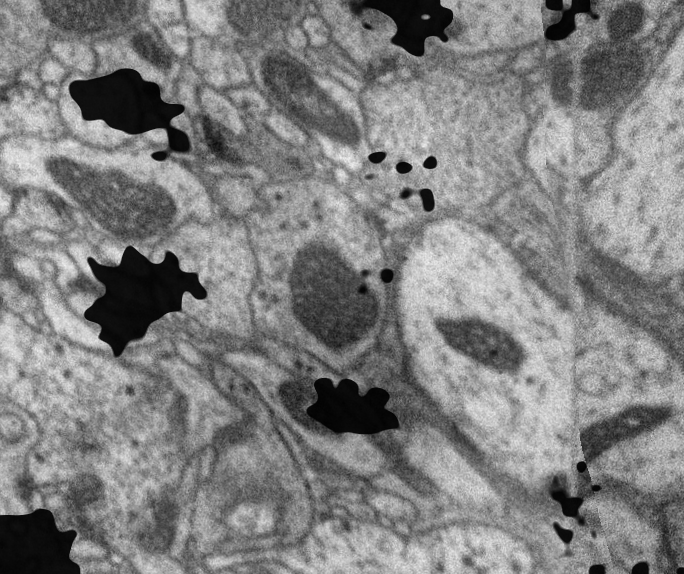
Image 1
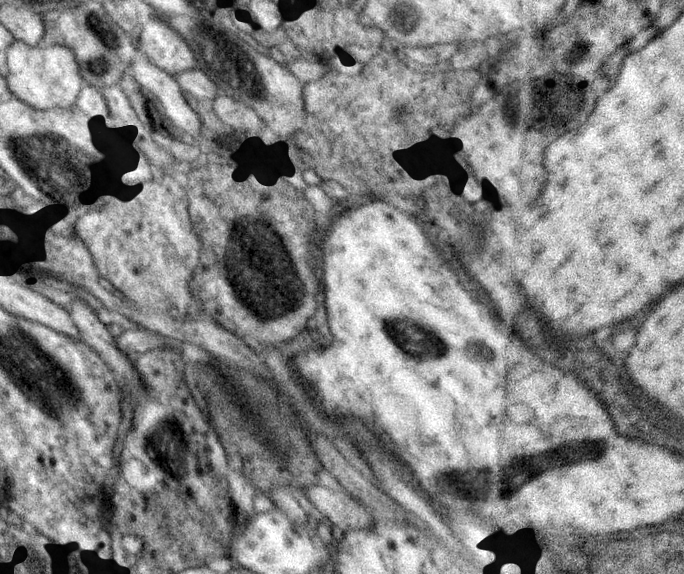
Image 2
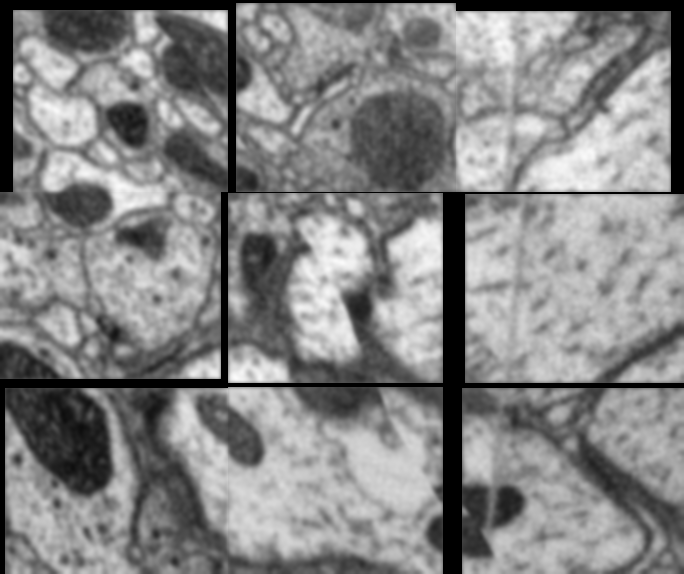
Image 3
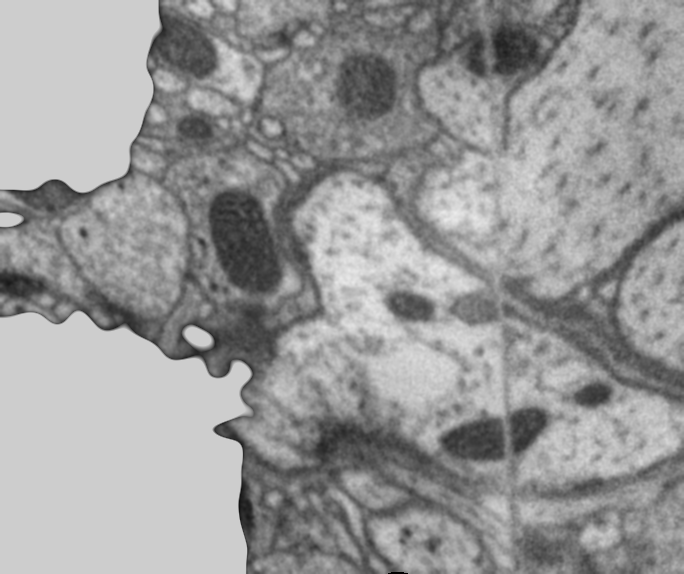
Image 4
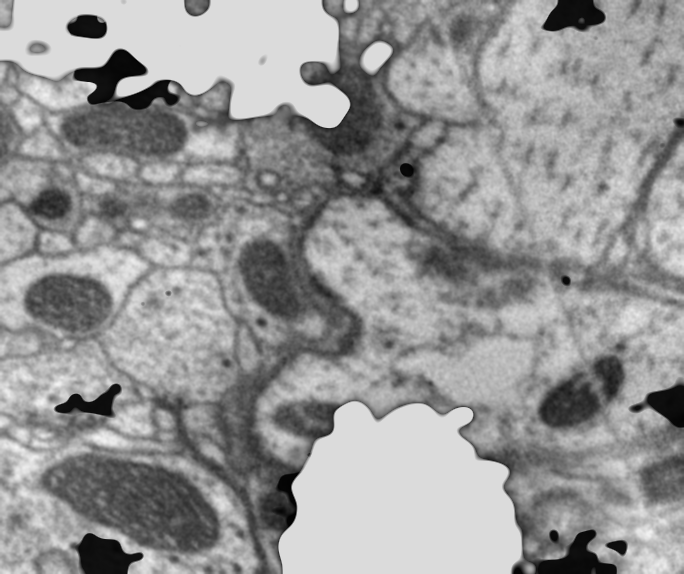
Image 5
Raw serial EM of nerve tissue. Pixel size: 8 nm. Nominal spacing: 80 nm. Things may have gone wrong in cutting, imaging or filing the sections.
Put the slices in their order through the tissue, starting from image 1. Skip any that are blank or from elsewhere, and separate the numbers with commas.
1, 2, 4, 5, 3

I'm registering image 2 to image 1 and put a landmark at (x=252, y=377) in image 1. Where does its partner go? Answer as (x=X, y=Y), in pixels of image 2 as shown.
(x=182, y=356)

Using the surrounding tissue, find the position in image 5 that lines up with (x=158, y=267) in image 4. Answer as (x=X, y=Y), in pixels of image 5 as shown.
(x=209, y=348)

